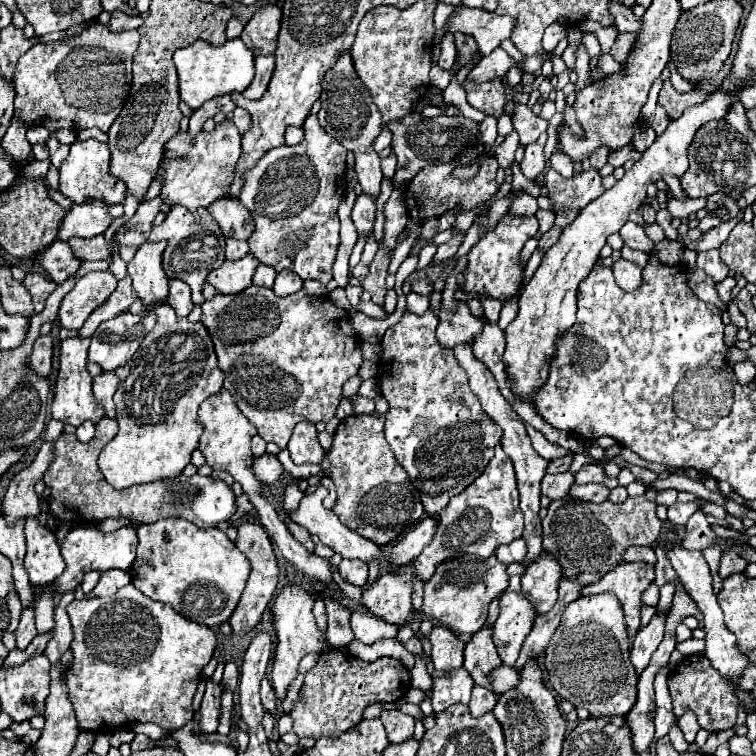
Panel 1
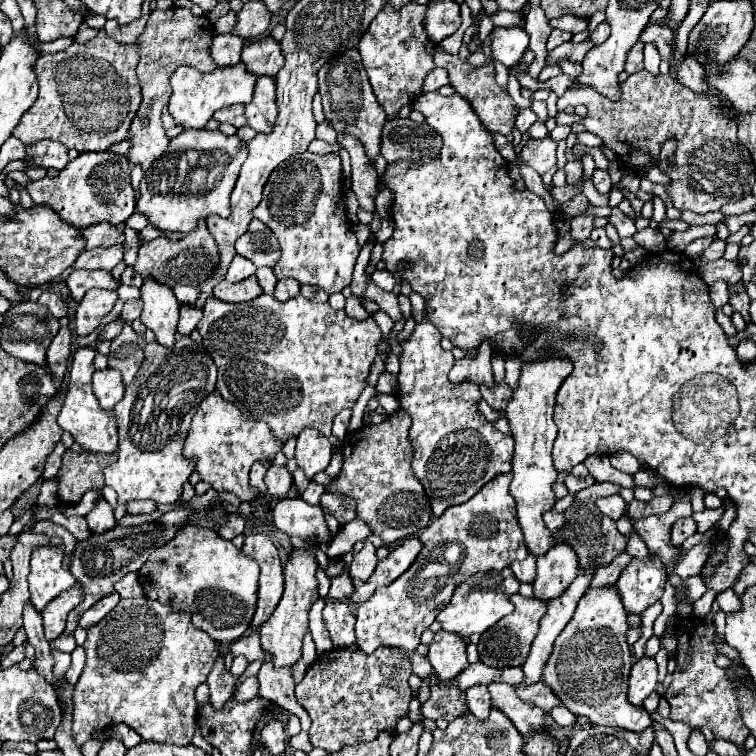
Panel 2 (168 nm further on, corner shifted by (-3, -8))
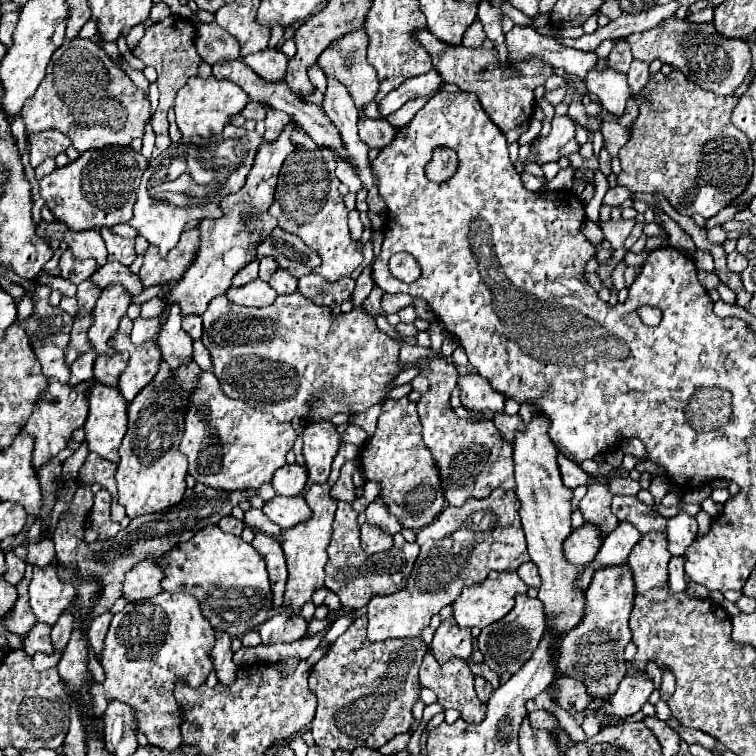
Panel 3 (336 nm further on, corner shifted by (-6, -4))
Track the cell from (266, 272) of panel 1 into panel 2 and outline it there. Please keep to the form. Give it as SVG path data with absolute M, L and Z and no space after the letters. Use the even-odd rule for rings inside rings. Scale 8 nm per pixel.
M257 268L257 278L259 278L259 284L261 284L263 292L273 294L275 284L277 284L277 278L275 278L273 270L271 268Z

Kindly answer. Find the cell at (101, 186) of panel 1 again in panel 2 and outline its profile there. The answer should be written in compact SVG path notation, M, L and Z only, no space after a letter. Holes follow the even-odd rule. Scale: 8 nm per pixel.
M85 152L71 160L55 178L29 180L27 192L35 204L51 206L61 220L75 228L87 228L97 222L109 222L113 226L123 224L135 212L135 192L129 182L131 166L127 156L113 152Z

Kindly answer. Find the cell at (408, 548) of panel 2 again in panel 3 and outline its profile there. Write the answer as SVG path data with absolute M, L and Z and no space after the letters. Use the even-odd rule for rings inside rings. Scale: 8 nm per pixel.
M338 502L336 518L332 524L332 540L328 546L328 562L326 562L326 588L338 594L340 602L348 610L358 610L370 602L372 596L376 594L394 594L400 592L406 586L406 580L412 572L412 566L418 558L420 546L414 544L404 544L402 548L392 548L382 554L366 556L364 550L360 548L360 536L358 532L358 514L354 508L346 502Z

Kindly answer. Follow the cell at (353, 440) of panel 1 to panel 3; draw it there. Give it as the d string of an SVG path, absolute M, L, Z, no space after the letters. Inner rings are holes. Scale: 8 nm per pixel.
M408 396L400 400L386 400L386 404L382 404L376 434L360 452L360 466L366 480L382 484L380 498L390 506L392 514L400 518L404 528L418 532L420 528L432 524L446 508L442 482L438 480L438 466L422 442L418 410Z

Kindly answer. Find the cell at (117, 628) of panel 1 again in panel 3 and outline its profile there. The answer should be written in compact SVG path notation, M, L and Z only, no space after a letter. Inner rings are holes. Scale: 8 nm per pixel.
M162 592L150 600L126 604L122 612L112 618L102 652L102 666L106 672L104 684L92 682L90 694L96 716L102 716L108 700L116 698L136 710L140 732L152 746L162 750L176 750L180 738L180 708L172 694L174 684L182 678L190 688L198 688L212 672L214 628L202 616L198 600L190 594Z

